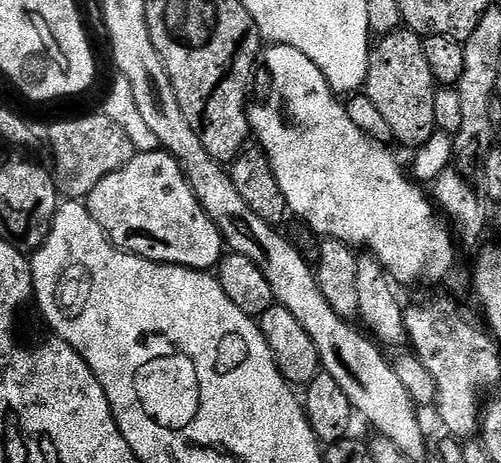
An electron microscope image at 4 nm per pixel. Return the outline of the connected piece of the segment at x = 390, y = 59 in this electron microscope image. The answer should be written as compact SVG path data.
M404 26L391 32L389 36L379 37L368 53L366 95L370 98L370 102L374 102L374 106L378 106L379 113L386 120L386 126L390 126L392 140L395 143L405 144L410 150L421 148L438 131L434 122L434 98L438 85L434 74L430 74L430 65L426 62L424 41L425 37L419 32L414 32L411 28Z

